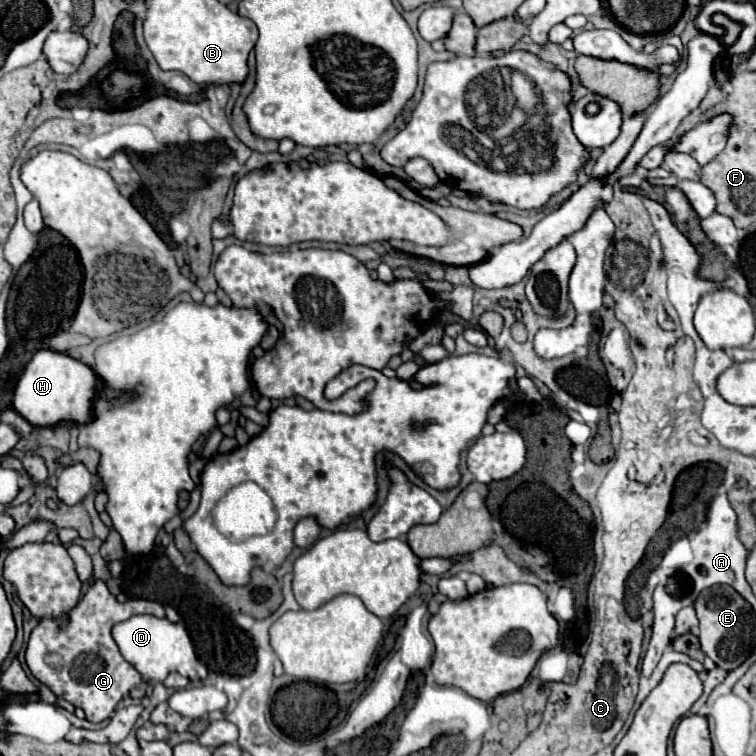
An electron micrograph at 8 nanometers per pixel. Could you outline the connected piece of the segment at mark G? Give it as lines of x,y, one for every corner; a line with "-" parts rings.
72,545
68,547
68,553
74,561
78,577
90,583
90,587
82,595
78,605
68,613
60,629
58,619
42,619
36,625
28,641
26,663
32,675
40,683
48,685
54,695
64,697
74,707
80,707
86,713
88,721
102,723
112,715
118,701
142,681
142,675
138,675
136,667
132,663
126,663
126,659
118,651
118,645
112,639
112,627
120,621
130,619
132,615
148,613
154,617
166,617
166,611
164,605
146,599
130,599
126,603
120,603
108,591
102,579
92,579
92,561
82,547

